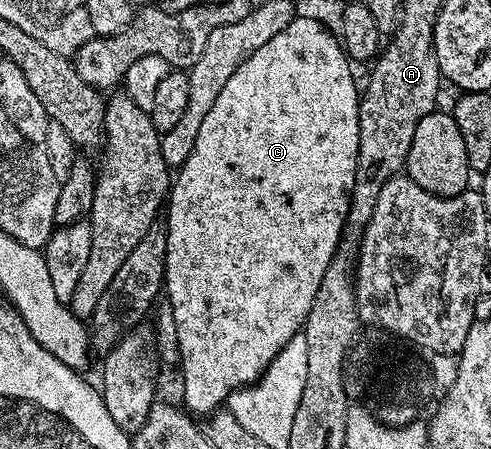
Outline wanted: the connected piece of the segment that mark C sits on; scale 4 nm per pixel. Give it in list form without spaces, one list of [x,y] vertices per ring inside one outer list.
[[[293,16],[292,22],[278,31],[278,35],[270,39],[270,43],[258,47],[258,51],[254,51],[254,55],[242,62],[234,75],[230,75],[226,87],[222,87],[218,99],[214,99],[214,107],[210,107],[206,120],[202,122],[198,139],[194,139],[194,151],[190,151],[190,159],[179,166],[177,173],[180,174],[177,177],[175,174],[171,182],[166,198],[168,238],[164,256],[164,289],[167,304],[172,306],[174,315],[178,366],[184,372],[183,404],[193,414],[211,414],[227,402],[231,393],[253,384],[258,374],[267,369],[268,364],[276,358],[276,353],[282,351],[282,347],[286,347],[286,343],[290,343],[290,339],[294,339],[294,335],[303,330],[306,315],[310,315],[314,295],[318,295],[318,287],[322,287],[322,275],[326,275],[326,267],[330,267],[330,259],[334,255],[336,244],[340,242],[344,222],[348,220],[348,203],[356,178],[361,90],[358,85],[356,89],[352,68],[353,62],[344,52],[344,47],[333,30],[331,33],[322,22],[315,21],[312,17]]]

